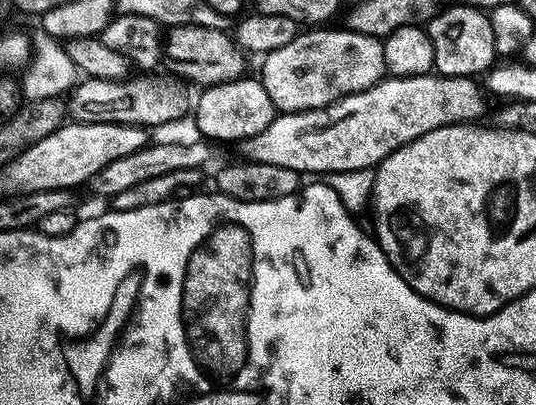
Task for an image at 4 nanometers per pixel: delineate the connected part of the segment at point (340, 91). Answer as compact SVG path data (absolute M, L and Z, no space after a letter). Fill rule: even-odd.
M303 29L284 45L282 49L273 49L273 53L262 56L263 75L261 82L269 101L273 101L276 112L297 113L327 107L339 99L361 93L377 85L387 75L383 39L378 35L366 35L350 29L327 31L331 29Z

